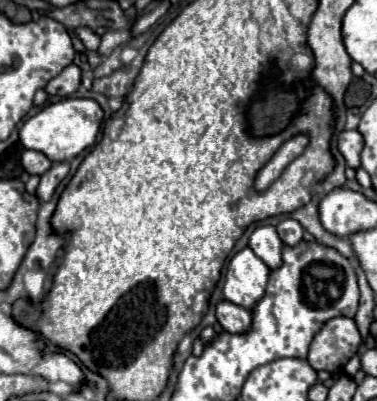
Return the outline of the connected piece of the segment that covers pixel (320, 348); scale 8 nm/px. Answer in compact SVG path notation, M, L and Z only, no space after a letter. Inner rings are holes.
M338 316L328 320L314 336L308 362L314 370L340 370L358 352L360 332L354 318Z

